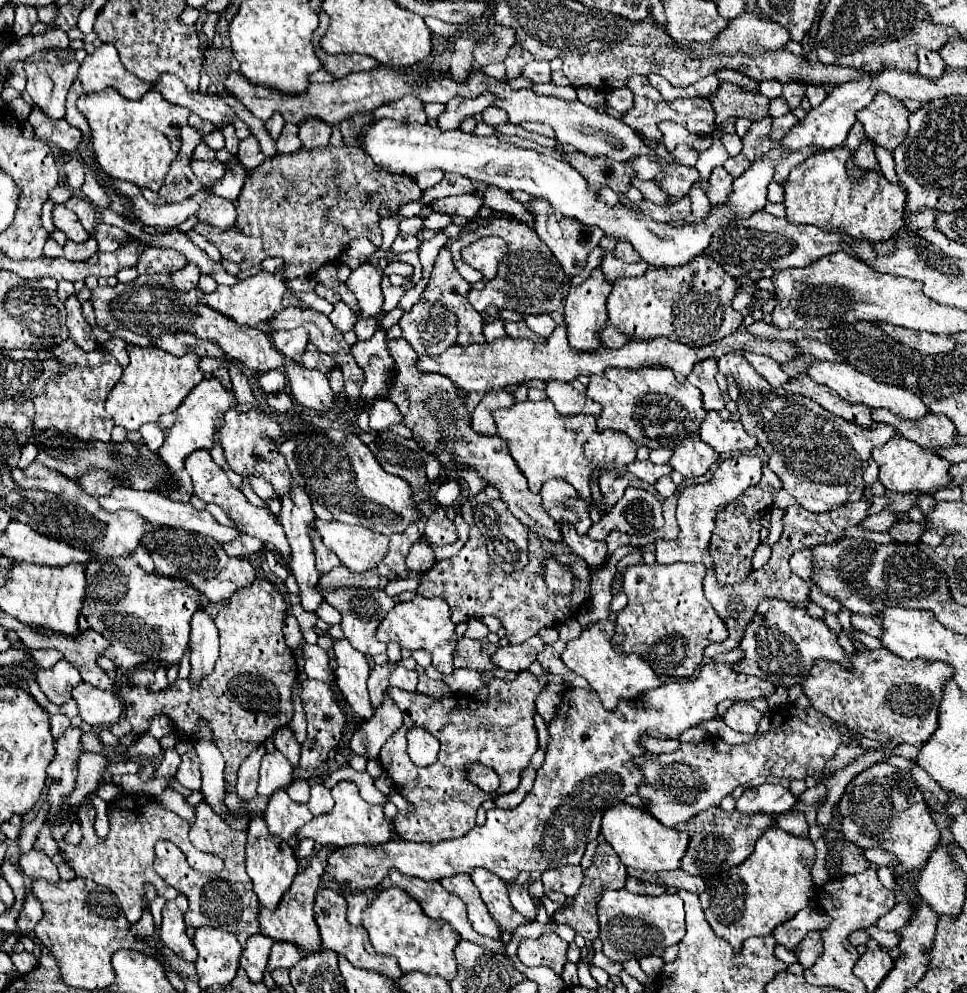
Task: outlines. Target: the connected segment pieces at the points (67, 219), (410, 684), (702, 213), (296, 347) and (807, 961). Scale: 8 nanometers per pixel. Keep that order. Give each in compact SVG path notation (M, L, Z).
M58 205L58 207L54 207L54 225L56 225L56 229L60 229L70 241L74 241L74 243L84 243L90 235L88 235L88 231L84 231L84 227L80 225L80 221L78 221L78 217L72 213L72 211L68 211L64 205Z
M402 663L394 665L394 671L390 675L390 687L400 687L400 689L406 689L406 691L416 691L416 683L418 683L416 671L408 671Z
M698 181L693 184L689 195L692 201L692 215L688 219L674 221L674 225L694 225L694 223L700 223L708 214L711 205L705 193L700 189Z
M296 327L292 331L274 331L272 343L282 355L290 359L300 359L308 345L308 331L304 327Z
M810 931L810 933L802 939L802 945L800 945L800 949L796 951L796 957L798 957L798 961L800 961L802 967L810 969L822 953L824 953L822 935L820 935L818 931Z

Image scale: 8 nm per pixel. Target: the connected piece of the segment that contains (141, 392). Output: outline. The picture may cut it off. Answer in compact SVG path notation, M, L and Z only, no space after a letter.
M130 343L128 355L128 367L124 367L120 381L106 397L106 413L114 419L116 425L126 427L128 431L138 431L138 427L144 423L156 423L160 415L176 411L188 393L204 379L204 373L198 367L200 357L196 353L176 357L158 347L140 347Z

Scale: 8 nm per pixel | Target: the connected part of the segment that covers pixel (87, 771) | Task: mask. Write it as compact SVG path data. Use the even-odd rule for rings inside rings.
M84 753L84 757L80 757L80 765L78 765L78 783L76 783L76 793L72 793L66 801L64 801L64 809L66 807L78 807L88 793L96 791L104 781L110 781L112 775L108 771L110 759L108 757L98 757L96 753Z

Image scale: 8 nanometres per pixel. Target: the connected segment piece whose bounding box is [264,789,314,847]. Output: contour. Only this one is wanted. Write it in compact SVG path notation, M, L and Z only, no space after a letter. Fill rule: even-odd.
M278 789L270 797L268 807L264 811L264 821L268 823L268 829L272 831L272 835L282 837L294 847L296 847L296 839L294 839L296 829L306 825L312 817L314 815L308 811L306 805L300 805L288 797L286 789Z

